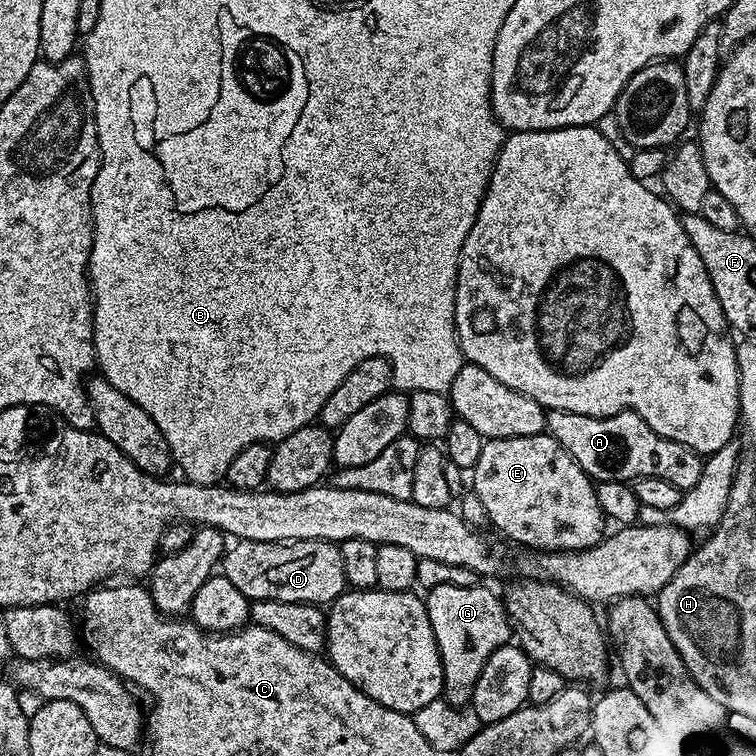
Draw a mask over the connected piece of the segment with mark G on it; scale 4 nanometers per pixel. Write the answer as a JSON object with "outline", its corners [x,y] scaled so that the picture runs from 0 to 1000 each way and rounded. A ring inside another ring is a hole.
{"outline":[[[574,775],[565,779],[563,798],[569,828],[582,866],[582,880],[587,893],[586,925],[602,934],[614,934],[624,925],[624,913],[630,906],[643,870],[653,865],[665,852],[673,851],[677,828],[667,806],[667,795],[646,778],[636,775]]]}

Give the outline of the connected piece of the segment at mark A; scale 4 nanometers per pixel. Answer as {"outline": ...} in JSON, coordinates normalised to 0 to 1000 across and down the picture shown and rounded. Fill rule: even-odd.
{"outline":[[[729,541],[722,550],[724,575],[731,577],[765,611],[765,616],[784,636],[823,635],[841,638],[845,630],[864,630],[880,635],[898,648],[917,646],[929,632],[931,608],[926,599],[913,595],[897,585],[870,575],[841,545],[819,545],[811,550],[771,550],[751,545],[741,550],[741,542]]]}

